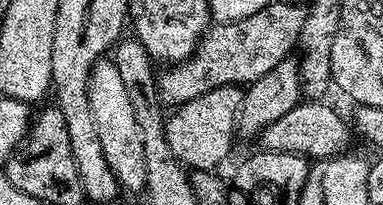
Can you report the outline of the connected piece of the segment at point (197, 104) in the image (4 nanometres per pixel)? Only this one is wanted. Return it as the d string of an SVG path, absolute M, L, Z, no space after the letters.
M224 85L218 89L212 89L200 97L187 101L175 109L176 112L164 121L164 137L170 142L170 150L174 150L174 158L178 158L185 169L197 172L210 172L219 169L219 164L232 152L232 139L238 136L238 121L240 107L244 101L244 88L234 85Z

